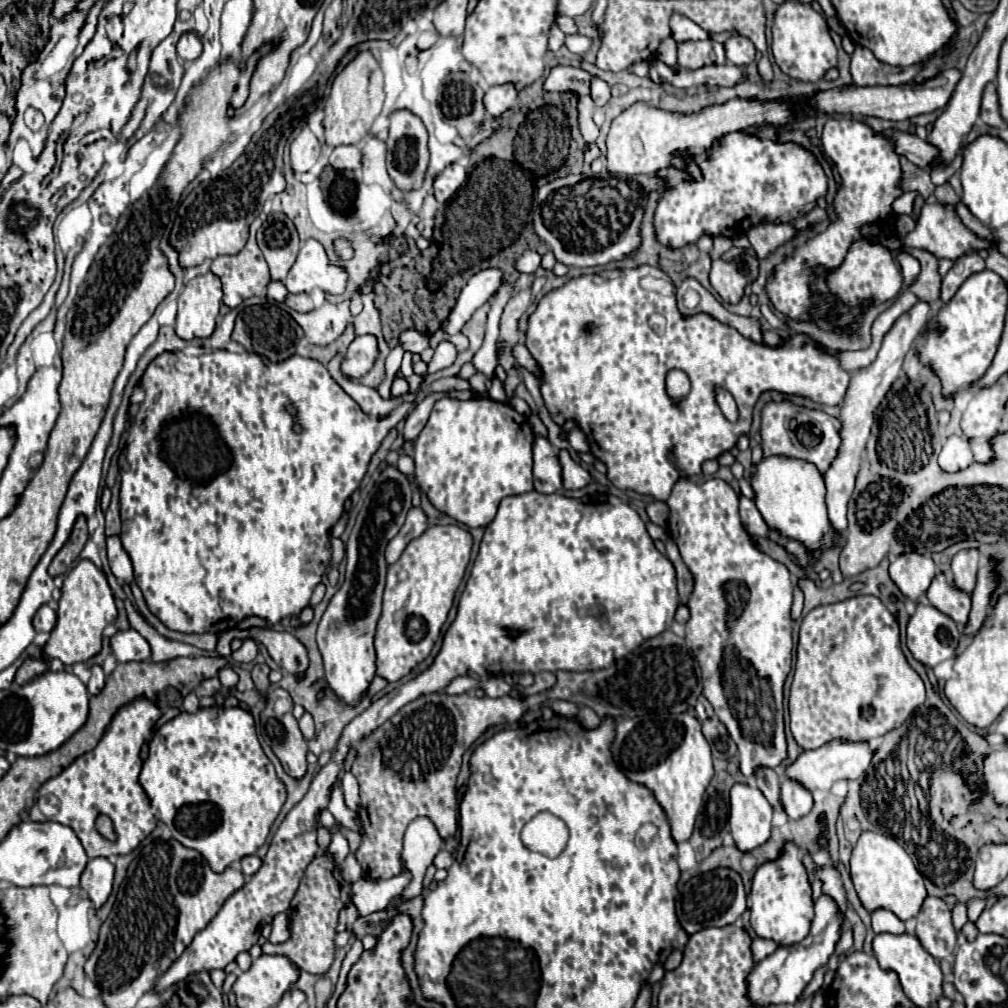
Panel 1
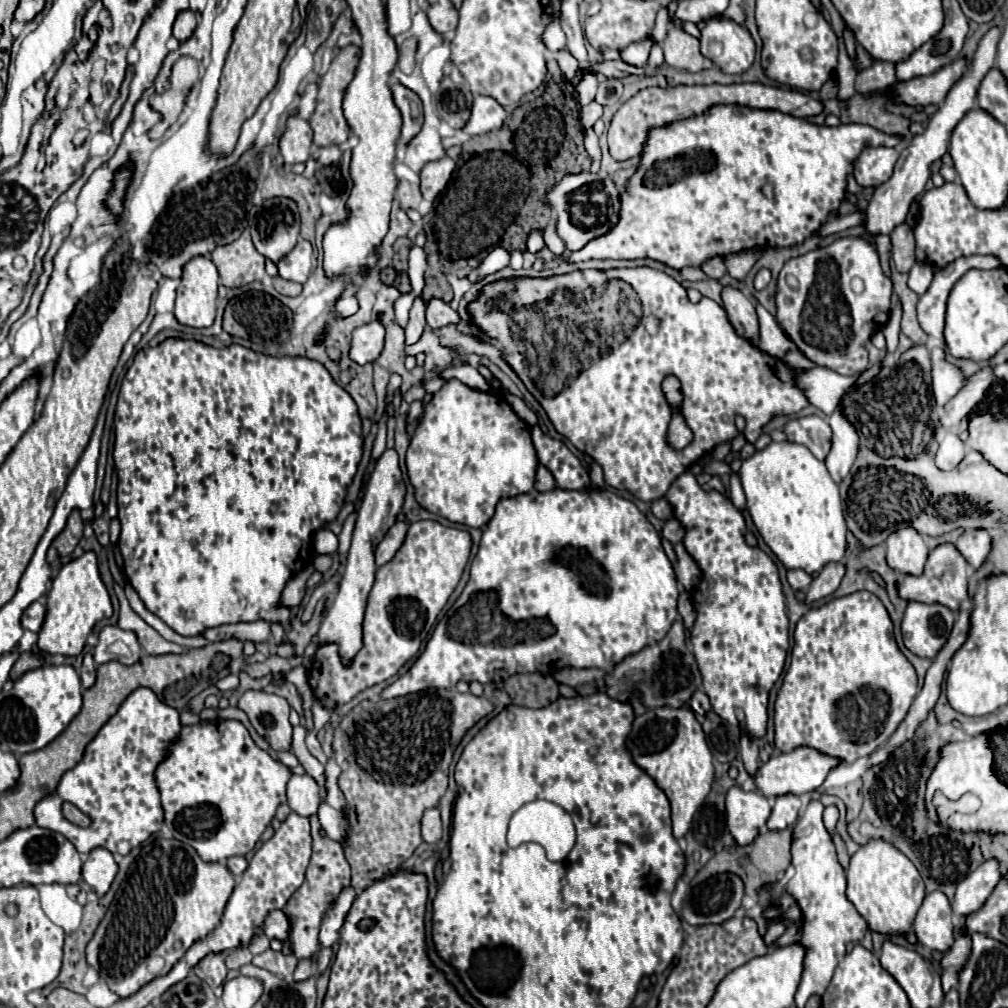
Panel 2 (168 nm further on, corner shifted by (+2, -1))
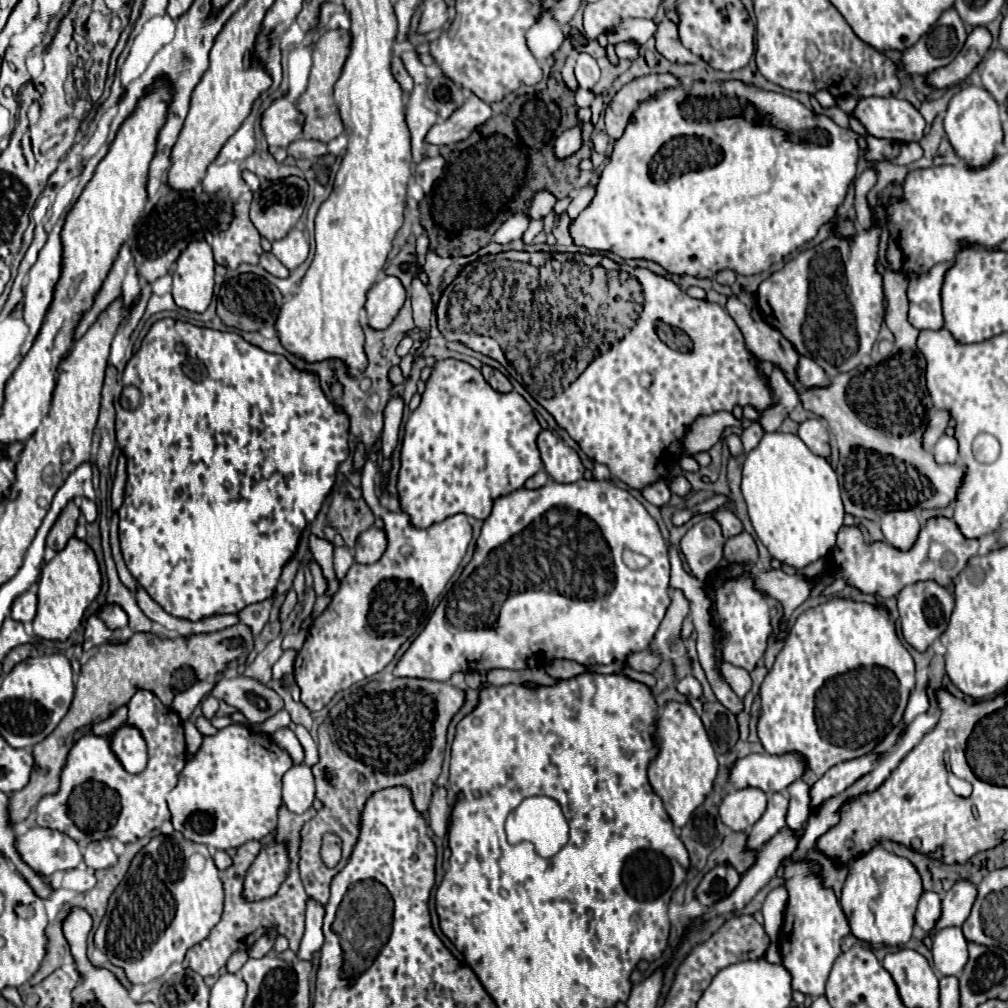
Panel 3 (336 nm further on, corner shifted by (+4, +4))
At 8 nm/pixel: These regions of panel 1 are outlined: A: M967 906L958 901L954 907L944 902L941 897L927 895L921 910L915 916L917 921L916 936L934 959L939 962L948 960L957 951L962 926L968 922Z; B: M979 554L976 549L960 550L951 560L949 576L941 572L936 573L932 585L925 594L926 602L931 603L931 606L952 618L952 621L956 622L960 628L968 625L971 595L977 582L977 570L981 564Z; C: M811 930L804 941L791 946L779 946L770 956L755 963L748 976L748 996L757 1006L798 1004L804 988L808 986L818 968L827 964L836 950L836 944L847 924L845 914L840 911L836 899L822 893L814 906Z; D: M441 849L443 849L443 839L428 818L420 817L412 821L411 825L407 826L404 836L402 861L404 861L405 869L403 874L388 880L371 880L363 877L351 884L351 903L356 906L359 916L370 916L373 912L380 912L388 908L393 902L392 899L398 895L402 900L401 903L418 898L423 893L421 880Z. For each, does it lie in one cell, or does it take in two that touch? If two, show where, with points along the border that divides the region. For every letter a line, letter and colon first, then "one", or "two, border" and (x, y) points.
A: two, border (951, 907), (952, 925), (958, 936)
B: two, border (949, 575), (950, 581), (955, 588), (970, 595)
C: one
D: two, border (405, 869), (411, 875), (409, 882), (398, 894)

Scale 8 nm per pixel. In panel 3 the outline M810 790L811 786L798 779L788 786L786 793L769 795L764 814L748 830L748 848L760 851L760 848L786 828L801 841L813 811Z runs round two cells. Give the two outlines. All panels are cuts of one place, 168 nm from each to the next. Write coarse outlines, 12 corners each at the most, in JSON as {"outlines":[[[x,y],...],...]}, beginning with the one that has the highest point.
{"outlines":[[[798,779],[788,786],[785,827],[798,841],[812,814],[811,786]],[[769,795],[764,814],[748,830],[760,851],[785,830],[789,797]]]}

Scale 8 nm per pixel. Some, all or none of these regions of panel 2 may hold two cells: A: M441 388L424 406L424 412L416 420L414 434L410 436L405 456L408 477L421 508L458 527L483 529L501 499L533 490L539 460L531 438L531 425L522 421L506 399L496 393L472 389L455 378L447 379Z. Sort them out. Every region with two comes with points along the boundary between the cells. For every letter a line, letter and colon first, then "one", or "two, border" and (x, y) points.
A: one

